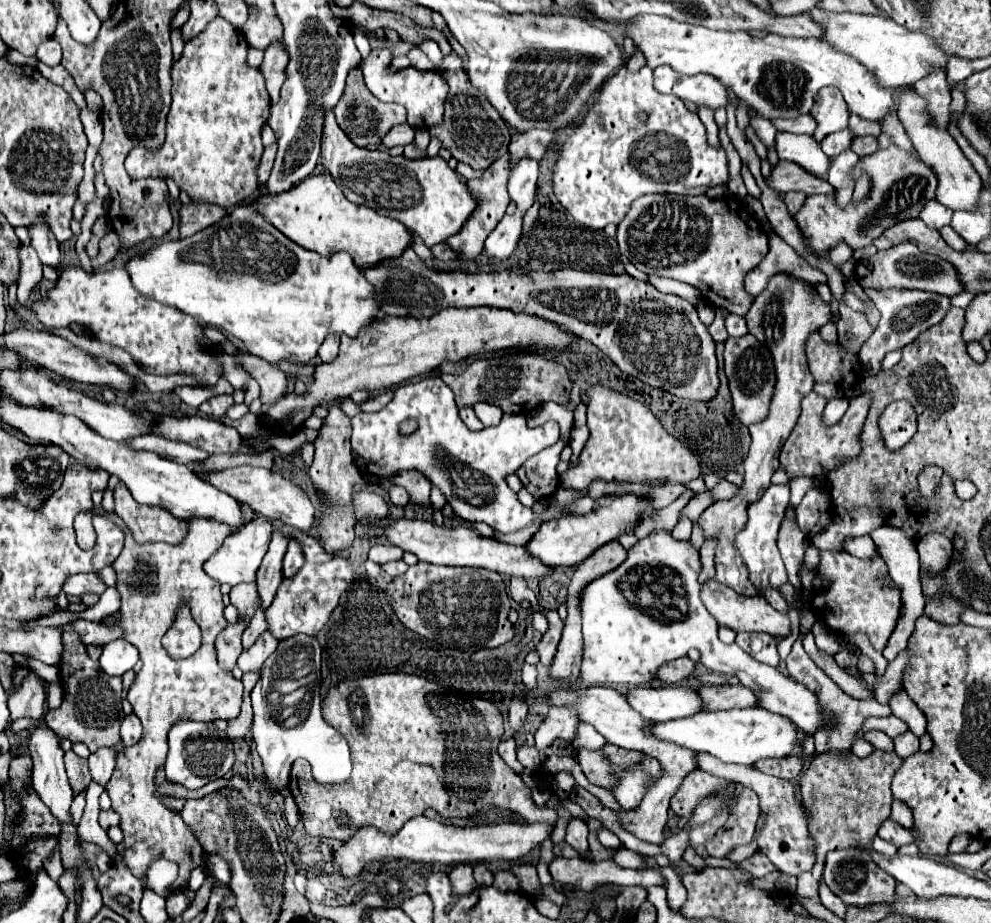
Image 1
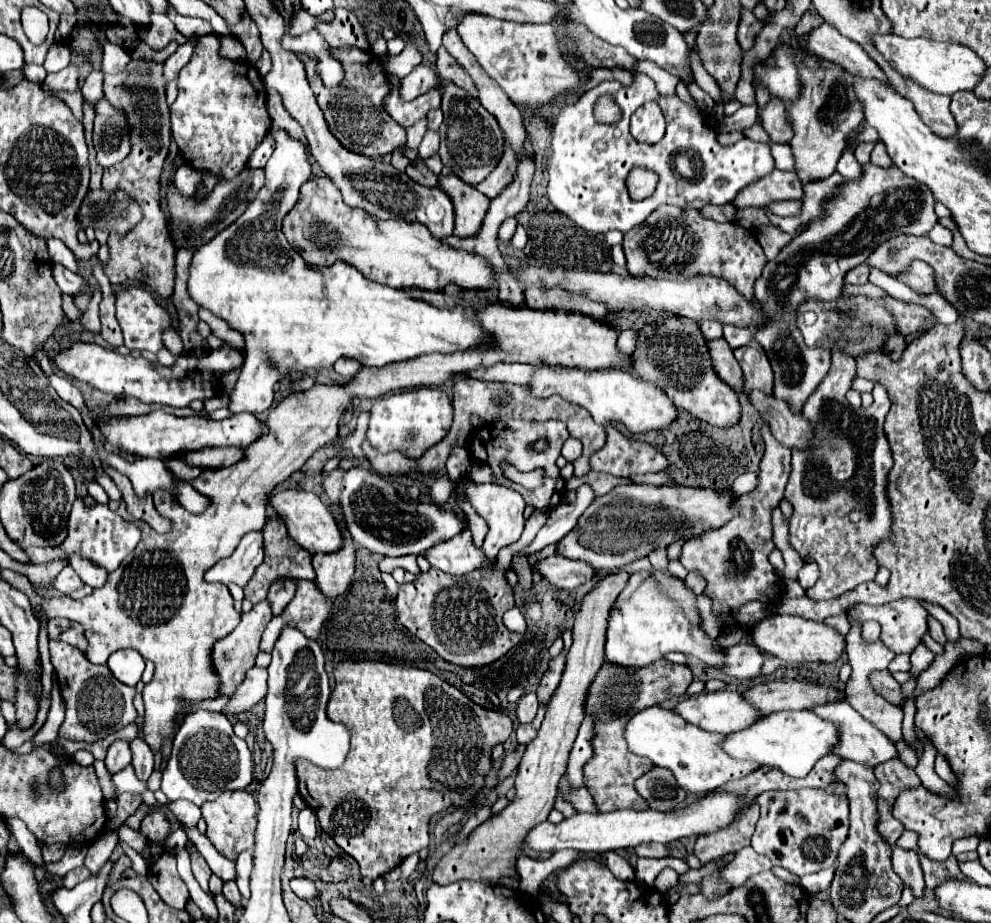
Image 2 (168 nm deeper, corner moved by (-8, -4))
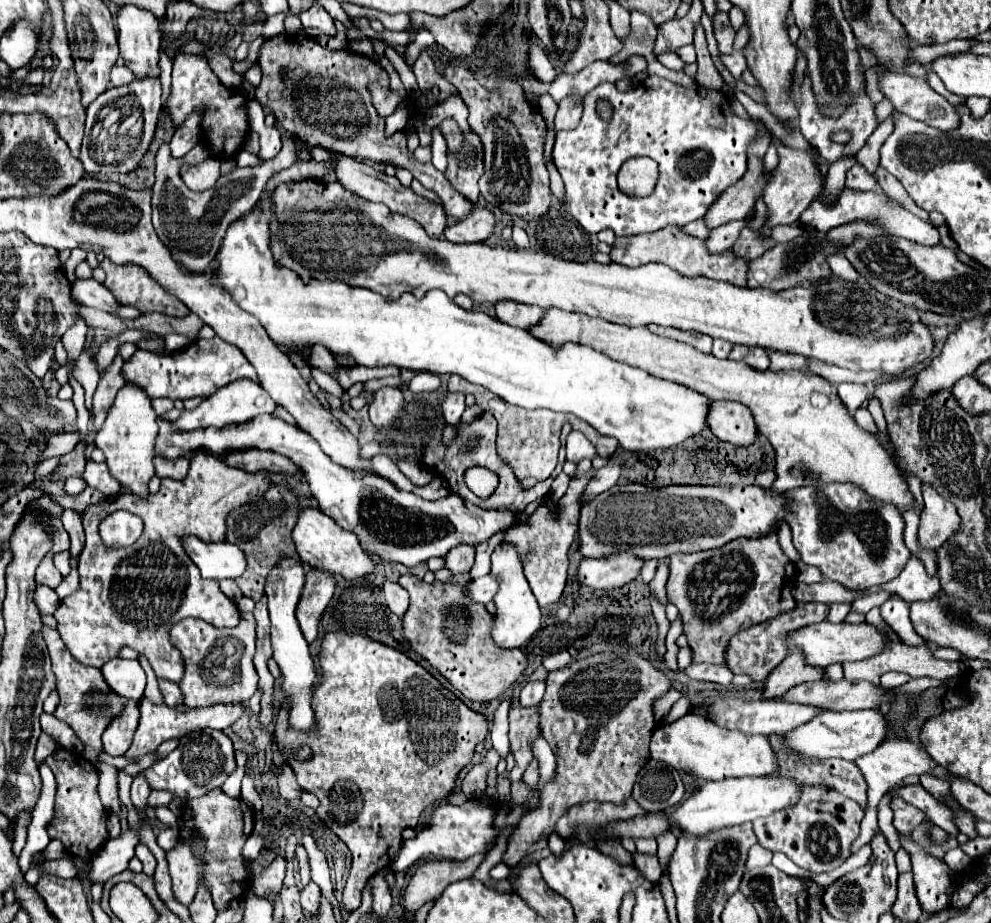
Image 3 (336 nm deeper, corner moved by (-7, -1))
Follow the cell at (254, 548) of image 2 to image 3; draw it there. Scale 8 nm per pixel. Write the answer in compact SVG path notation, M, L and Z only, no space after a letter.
M186 536L182 538L182 546L192 562L198 566L202 578L238 578L246 568L246 560L238 546L228 542L202 542L200 538Z

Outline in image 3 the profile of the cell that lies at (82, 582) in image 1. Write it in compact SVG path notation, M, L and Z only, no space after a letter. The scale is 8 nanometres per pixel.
M52 552L42 558L42 562L40 562L38 570L36 570L36 584L48 586L48 588L56 588L56 586L62 582L60 572L58 572L58 570L54 568L54 564L52 564L52 558L54 558Z

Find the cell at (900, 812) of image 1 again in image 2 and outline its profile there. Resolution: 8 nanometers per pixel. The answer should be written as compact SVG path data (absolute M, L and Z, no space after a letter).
M905 829L903 835L899 837L897 845L899 845L899 847L905 847L905 849L917 849L917 841L919 841L919 835L917 835L915 831Z

